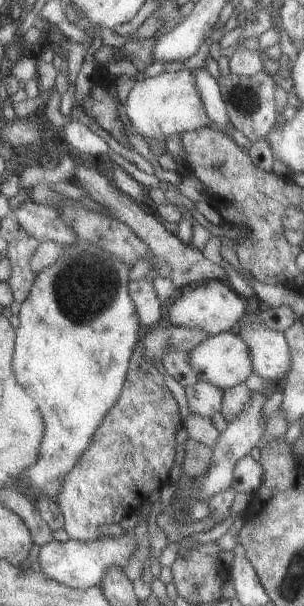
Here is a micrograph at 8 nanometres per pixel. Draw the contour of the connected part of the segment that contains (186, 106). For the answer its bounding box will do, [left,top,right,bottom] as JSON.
[120,69,250,152]

